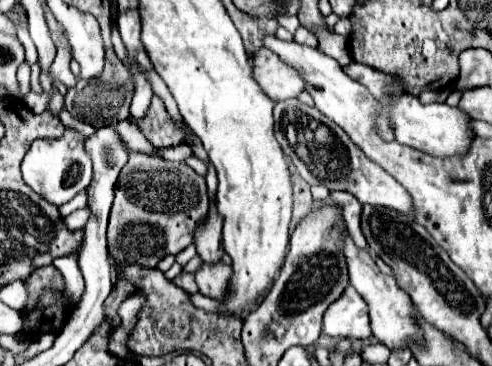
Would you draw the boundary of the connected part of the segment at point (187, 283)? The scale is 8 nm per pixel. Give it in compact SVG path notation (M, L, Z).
M181 272L175 280L173 280L179 288L183 288L185 292L189 292L189 294L195 294L195 292L199 292L199 286L197 286L197 282L195 282L195 274L187 274L187 272Z

